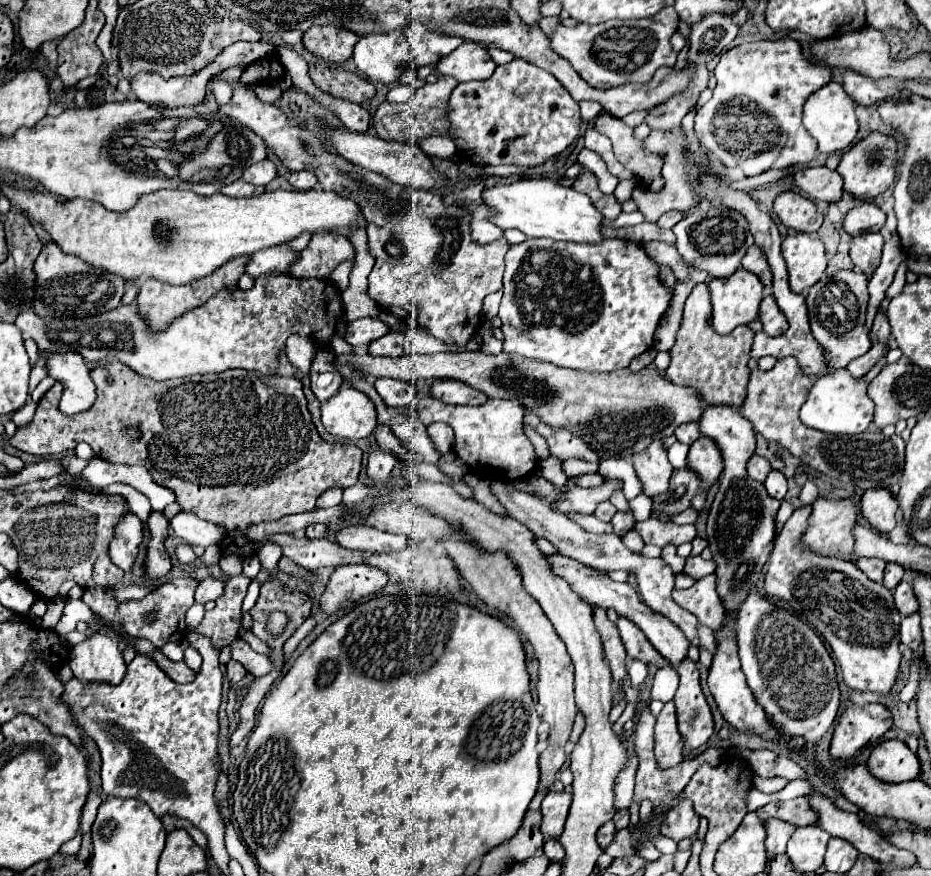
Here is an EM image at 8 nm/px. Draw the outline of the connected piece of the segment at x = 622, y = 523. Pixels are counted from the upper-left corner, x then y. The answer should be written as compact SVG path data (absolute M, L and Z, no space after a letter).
M618 511L612 518L611 524L614 528L614 533L623 536L626 530L631 527L631 520L629 520L629 512L623 513Z

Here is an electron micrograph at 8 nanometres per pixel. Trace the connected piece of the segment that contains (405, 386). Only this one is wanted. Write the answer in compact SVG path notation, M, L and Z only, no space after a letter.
M378 378L374 382L374 388L382 396L386 406L408 406L416 396L416 388L412 382L402 382L394 378Z

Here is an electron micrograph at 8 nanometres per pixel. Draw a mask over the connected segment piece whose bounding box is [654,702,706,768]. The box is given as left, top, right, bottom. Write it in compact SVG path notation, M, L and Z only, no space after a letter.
M674 702L664 704L664 708L656 720L654 738L656 738L654 754L656 754L656 760L661 768L673 767L674 764L680 764L682 760L692 760L706 750L706 746L700 746L700 748L692 750L690 754L684 754L684 742L678 732L678 724L676 724Z

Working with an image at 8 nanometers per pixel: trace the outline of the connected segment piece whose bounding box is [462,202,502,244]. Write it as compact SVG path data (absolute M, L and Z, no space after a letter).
M482 202L478 206L472 206L472 204L462 204L462 206L466 206L472 212L472 236L478 244L488 244L496 238L502 238L502 230L490 224L488 220L488 214L490 214L488 206L484 206Z

